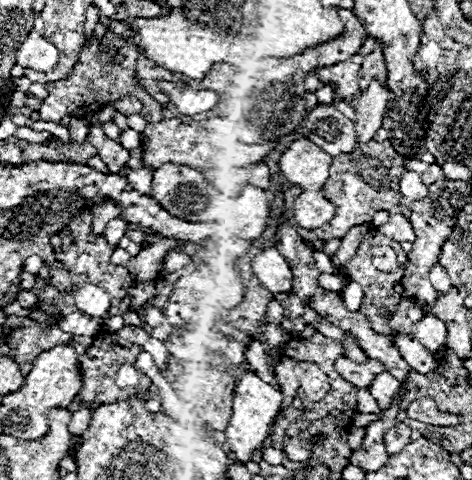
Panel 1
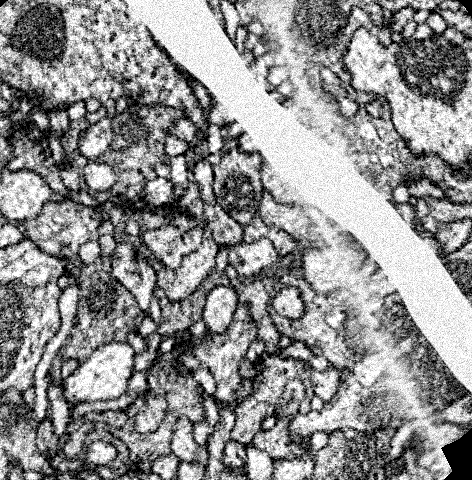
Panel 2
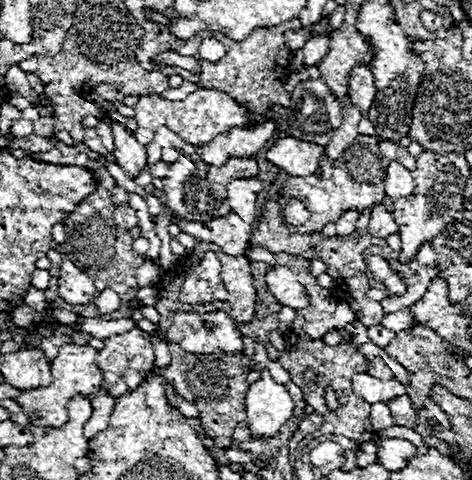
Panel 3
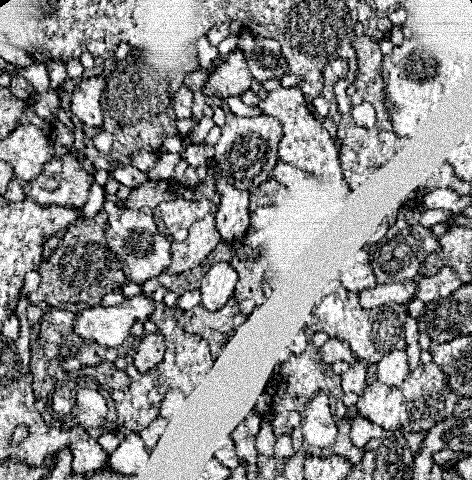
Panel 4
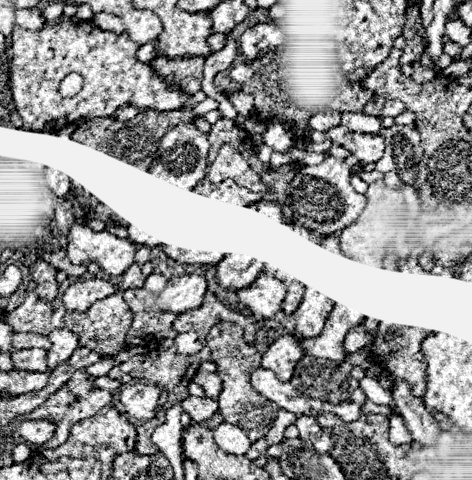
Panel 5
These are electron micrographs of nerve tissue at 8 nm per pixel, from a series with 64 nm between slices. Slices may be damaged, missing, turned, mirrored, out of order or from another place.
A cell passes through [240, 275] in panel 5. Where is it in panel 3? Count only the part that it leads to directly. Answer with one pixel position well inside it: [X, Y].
[232, 232]

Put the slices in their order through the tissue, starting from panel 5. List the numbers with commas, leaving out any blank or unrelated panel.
5, 4, 3, 2, 1

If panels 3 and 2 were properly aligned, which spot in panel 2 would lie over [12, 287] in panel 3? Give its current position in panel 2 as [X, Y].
[56, 90]

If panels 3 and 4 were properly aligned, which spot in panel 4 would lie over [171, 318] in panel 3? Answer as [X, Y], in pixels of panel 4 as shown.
[127, 207]

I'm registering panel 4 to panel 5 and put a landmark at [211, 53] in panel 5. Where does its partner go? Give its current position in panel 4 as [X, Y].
[66, 145]

